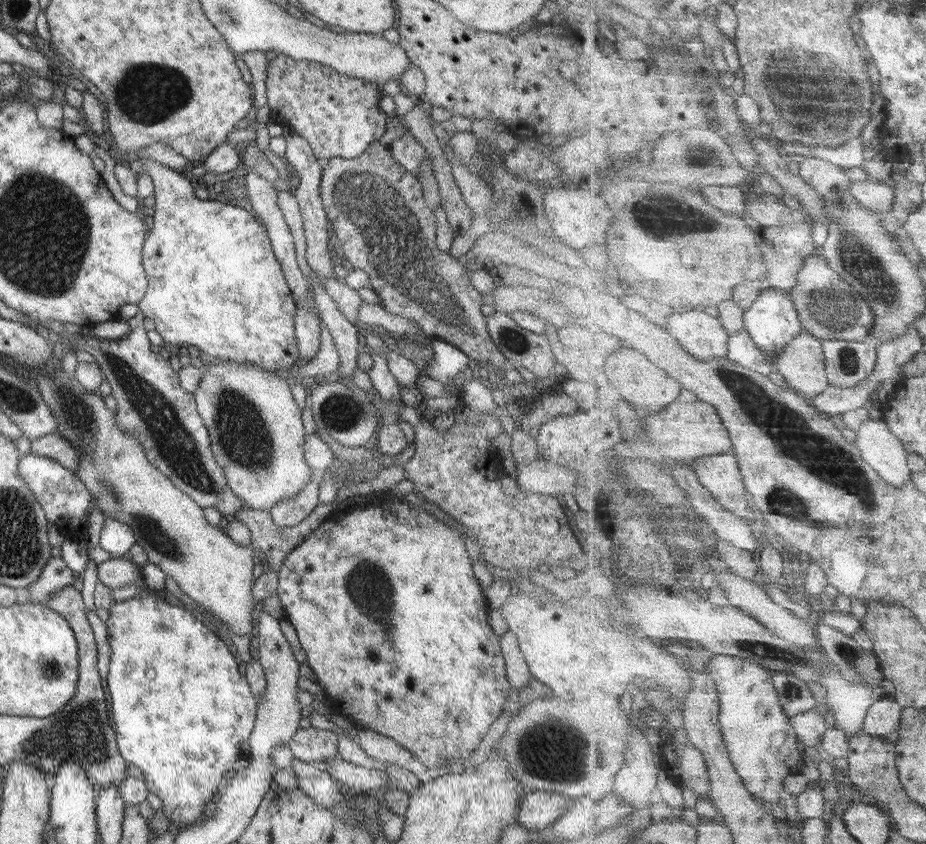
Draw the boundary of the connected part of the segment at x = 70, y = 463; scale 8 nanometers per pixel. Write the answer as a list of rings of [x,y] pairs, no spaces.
[[[52,432],[30,441],[30,452],[33,455],[52,459],[72,473],[77,472],[77,462],[81,460],[78,452],[64,438]]]

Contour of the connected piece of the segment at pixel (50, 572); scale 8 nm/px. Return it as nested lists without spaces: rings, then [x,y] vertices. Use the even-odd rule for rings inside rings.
[[[51,556],[42,566],[37,578],[28,584],[26,589],[29,592],[29,599],[27,602],[42,605],[56,590],[70,586],[73,579],[77,577],[78,575],[69,570],[61,557]]]

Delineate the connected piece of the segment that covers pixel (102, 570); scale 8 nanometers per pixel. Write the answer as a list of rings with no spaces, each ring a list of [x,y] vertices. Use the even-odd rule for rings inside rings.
[[[108,559],[96,565],[96,578],[105,586],[115,590],[115,588],[123,588],[140,580],[141,568],[131,561],[121,559]]]

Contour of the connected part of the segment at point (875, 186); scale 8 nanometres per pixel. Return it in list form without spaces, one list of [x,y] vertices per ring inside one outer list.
[[[864,180],[853,184],[853,194],[861,206],[882,215],[891,215],[896,199],[895,189],[889,182]]]

